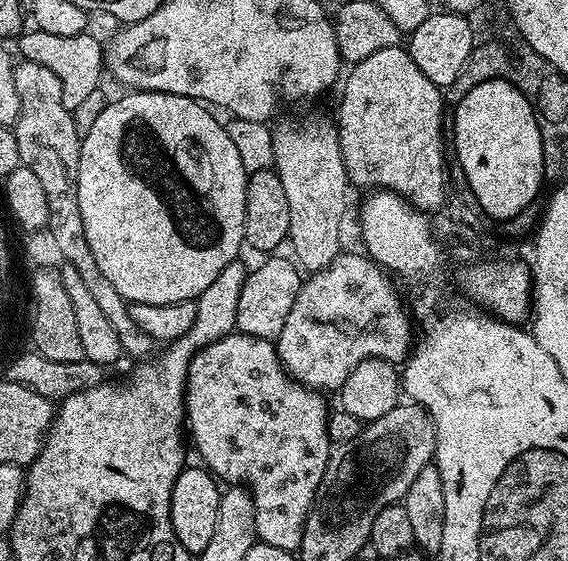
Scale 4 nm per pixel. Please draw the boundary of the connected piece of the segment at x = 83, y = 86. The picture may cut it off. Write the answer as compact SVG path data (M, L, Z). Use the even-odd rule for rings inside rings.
M29 29L16 40L21 50L20 58L31 62L38 62L44 68L51 69L62 83L62 101L66 109L73 111L75 105L81 104L91 93L95 93L102 86L101 75L105 53L102 40L97 40L92 33L62 37L55 33L43 33L36 29ZM18 42L18 43L17 43Z

